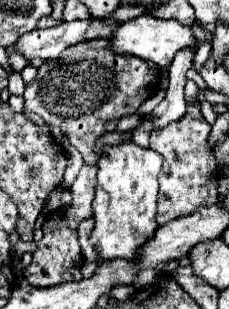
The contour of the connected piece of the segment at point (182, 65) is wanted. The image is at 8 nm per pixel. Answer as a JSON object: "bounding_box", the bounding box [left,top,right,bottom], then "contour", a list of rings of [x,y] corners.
{"bounding_box":[150,50,194,128],"contour":[[[180,50],[168,68],[170,74],[170,86],[166,92],[166,98],[152,110],[150,118],[154,128],[164,128],[170,122],[182,120],[186,114],[186,102],[184,102],[184,84],[186,84],[186,70],[192,66],[194,50]]]}

